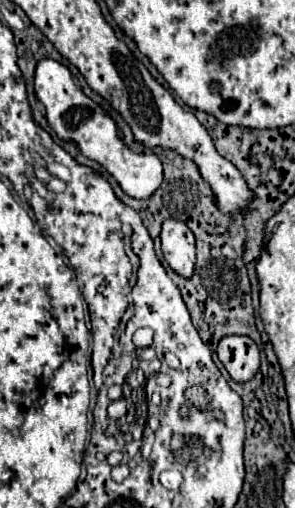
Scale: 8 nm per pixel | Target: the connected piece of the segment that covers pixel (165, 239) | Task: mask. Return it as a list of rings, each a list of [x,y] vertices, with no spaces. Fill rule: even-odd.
[[[180,220],[162,222],[162,252],[166,262],[180,276],[190,278],[194,272],[194,234]]]

